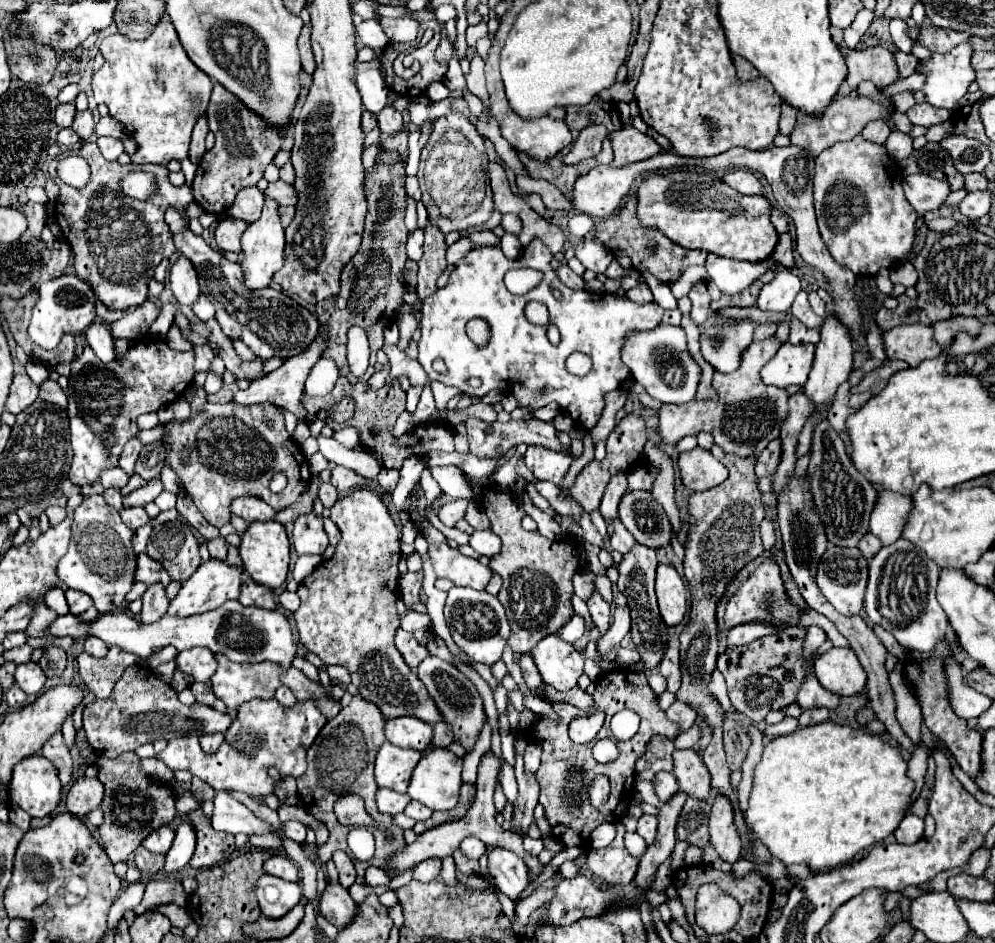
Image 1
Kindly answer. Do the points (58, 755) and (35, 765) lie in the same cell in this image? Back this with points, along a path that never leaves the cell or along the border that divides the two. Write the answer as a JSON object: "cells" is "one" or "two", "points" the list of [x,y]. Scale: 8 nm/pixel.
{"cells":"two","points":[[40,754],[48,758],[48,760],[50,760],[50,762],[54,764],[56,770],[58,770],[60,782],[65,791]]}

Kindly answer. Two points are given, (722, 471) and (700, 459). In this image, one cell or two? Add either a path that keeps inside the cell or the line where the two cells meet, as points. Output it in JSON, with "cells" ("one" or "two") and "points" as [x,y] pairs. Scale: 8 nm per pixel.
{"cells":"one","points":[[711,468]]}

